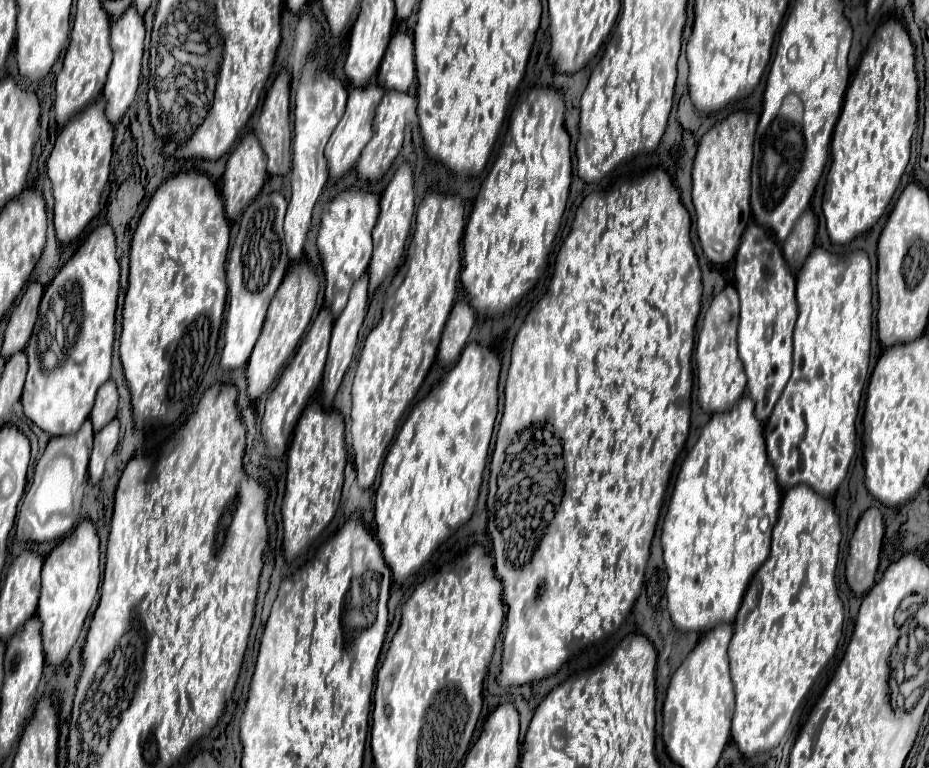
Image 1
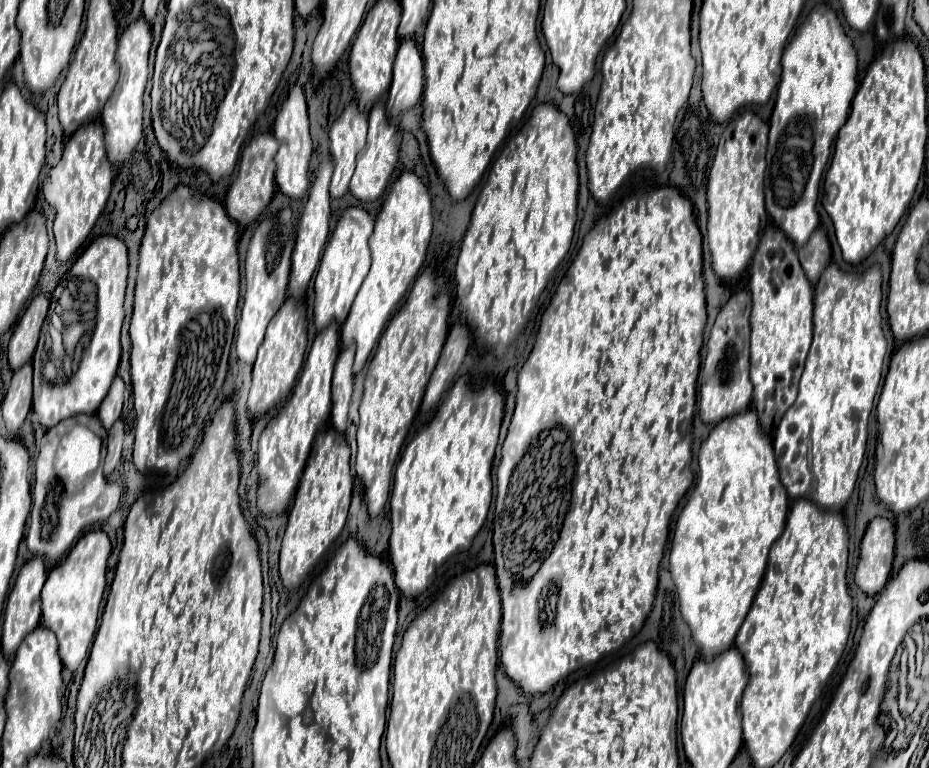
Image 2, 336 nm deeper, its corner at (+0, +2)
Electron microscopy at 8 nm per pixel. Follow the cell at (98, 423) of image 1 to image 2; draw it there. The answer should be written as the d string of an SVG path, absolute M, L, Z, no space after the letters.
M115 377L107 397L103 399L103 403L97 411L97 417L101 419L105 429L109 429L121 417L121 407L123 407L123 381L121 381L121 377Z

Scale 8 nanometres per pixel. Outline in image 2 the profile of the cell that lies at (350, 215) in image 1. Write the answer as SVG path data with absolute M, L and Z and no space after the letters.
M349 207L337 221L315 277L315 327L319 331L331 321L337 321L341 325L347 319L351 303L371 265L369 237L373 233L373 223L373 215L361 207Z

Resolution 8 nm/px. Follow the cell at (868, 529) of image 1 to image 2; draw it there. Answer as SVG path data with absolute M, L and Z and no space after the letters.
M875 517L863 535L859 565L855 571L857 587L867 595L877 595L891 573L895 527L889 519Z

